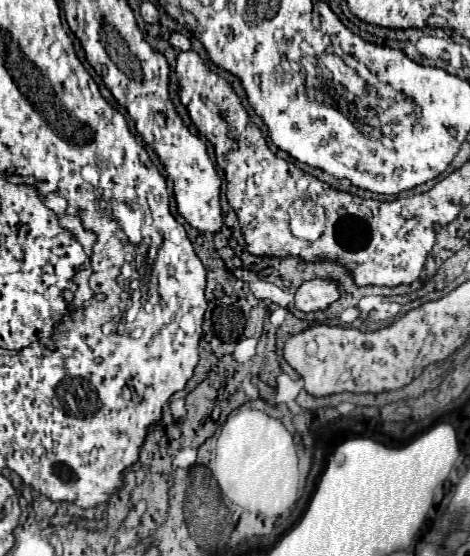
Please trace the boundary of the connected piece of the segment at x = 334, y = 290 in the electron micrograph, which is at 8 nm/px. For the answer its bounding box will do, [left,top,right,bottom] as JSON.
[294,277,340,313]

